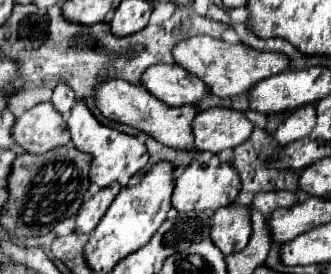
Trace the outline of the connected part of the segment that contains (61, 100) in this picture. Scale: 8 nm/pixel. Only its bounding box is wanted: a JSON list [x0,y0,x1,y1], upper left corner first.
[51,83,75,115]

